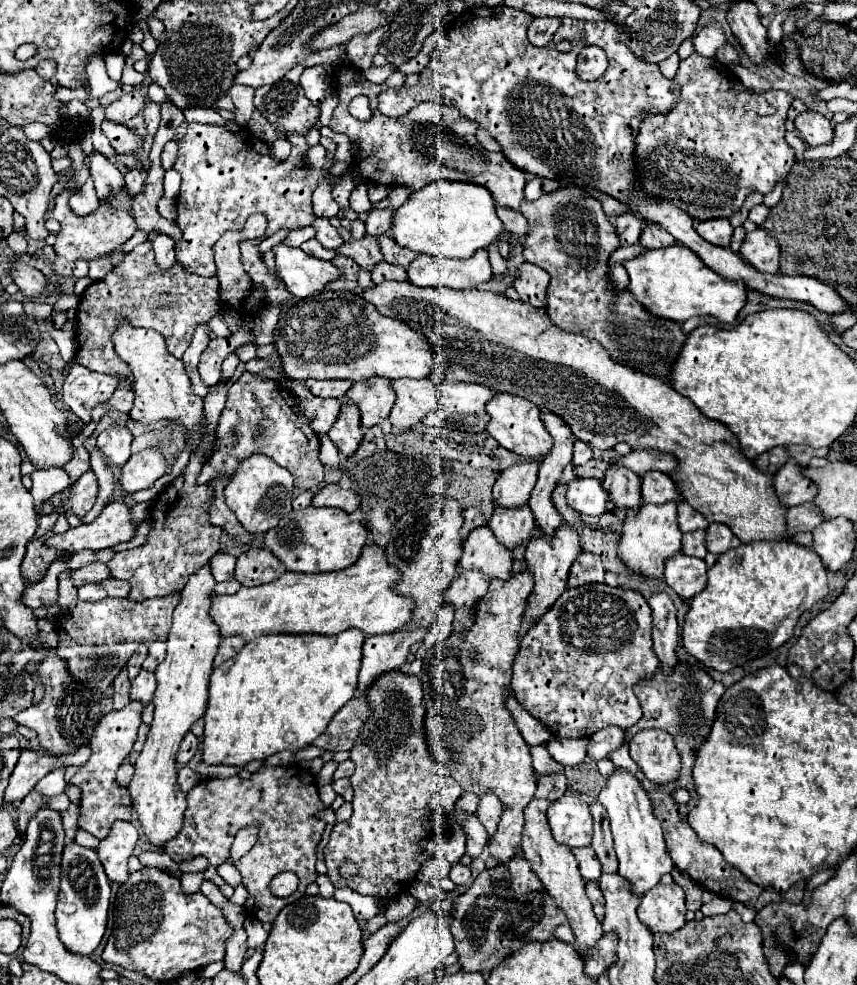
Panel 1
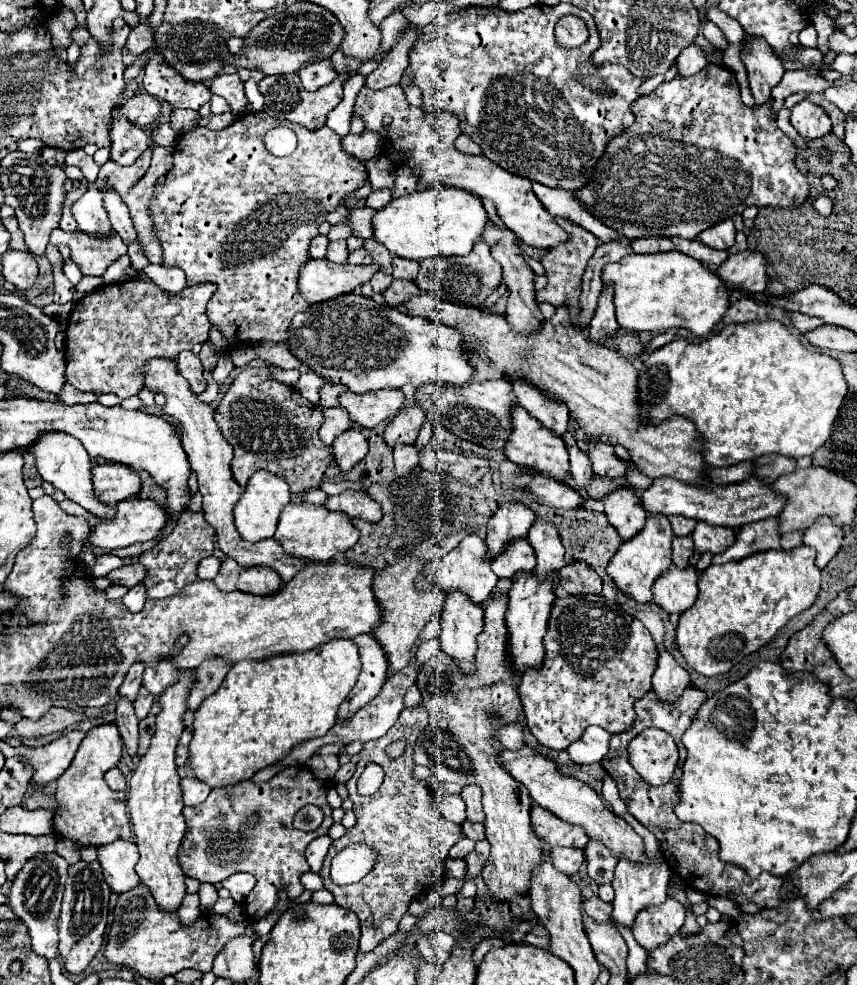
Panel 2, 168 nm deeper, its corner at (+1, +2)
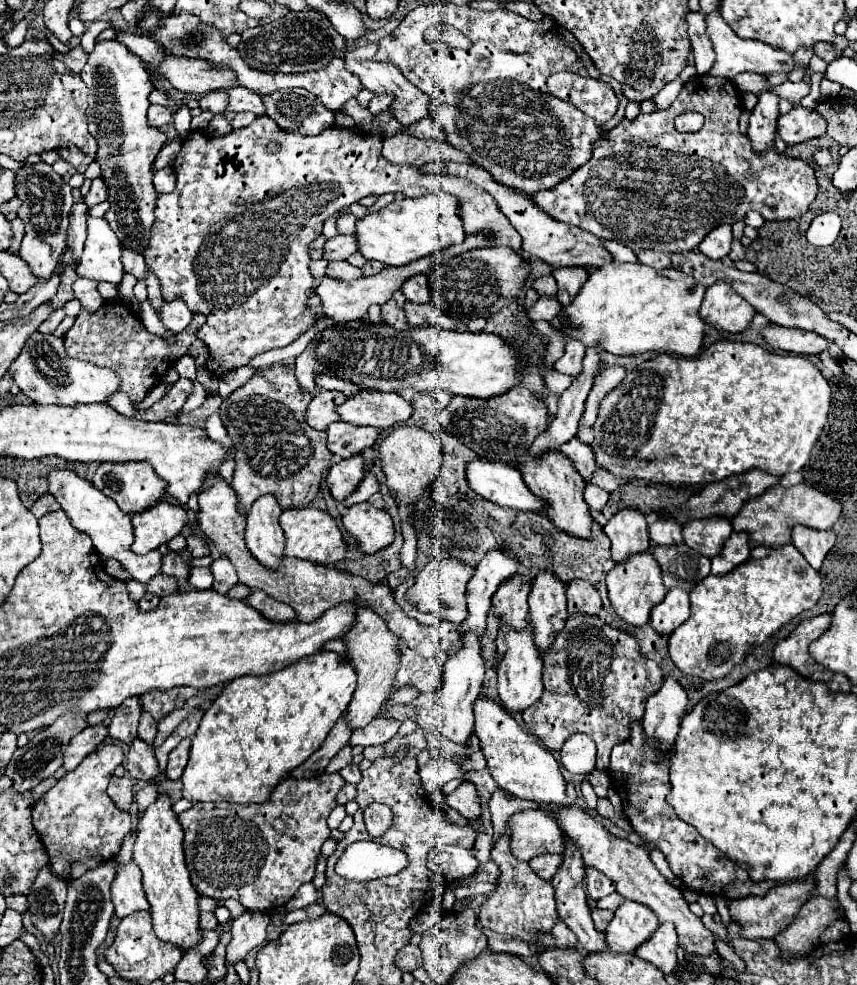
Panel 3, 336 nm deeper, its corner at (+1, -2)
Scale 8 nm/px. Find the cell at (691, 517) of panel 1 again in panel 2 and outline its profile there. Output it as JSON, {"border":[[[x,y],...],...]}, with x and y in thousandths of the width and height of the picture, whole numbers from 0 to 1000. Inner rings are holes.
{"border":[[[783,524],[781,530],[783,530],[783,538],[788,544],[804,544],[813,532],[813,528],[802,528],[799,524]]]}

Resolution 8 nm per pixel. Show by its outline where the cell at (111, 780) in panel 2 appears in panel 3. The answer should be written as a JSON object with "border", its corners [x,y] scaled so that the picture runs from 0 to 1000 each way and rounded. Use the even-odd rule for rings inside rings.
{"border":[[[144,788],[144,790],[130,790],[127,796],[127,810],[144,822],[155,820],[155,792]]]}

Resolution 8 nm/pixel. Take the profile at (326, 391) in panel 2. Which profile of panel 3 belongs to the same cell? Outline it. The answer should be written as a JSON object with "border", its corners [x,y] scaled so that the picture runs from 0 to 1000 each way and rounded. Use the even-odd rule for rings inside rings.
{"border":[[[372,396],[358,414],[358,430],[363,430],[368,437],[382,437],[386,428],[396,426],[393,412],[403,406],[403,400],[393,396]]]}

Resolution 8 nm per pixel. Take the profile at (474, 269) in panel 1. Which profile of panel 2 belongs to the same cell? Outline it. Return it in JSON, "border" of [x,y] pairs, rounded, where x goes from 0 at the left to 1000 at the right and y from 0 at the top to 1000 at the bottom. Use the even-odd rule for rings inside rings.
{"border":[[[559,242],[552,250],[552,254],[545,260],[526,260],[526,262],[503,262],[503,264],[491,264],[491,274],[484,284],[484,288],[503,296],[512,305],[550,311],[550,313],[561,313],[566,303],[585,288],[585,270],[582,266],[573,260],[571,248]]]}

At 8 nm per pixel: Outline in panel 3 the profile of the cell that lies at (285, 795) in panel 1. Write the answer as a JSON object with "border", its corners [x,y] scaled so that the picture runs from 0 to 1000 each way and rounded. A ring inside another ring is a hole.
{"border":[[[372,786],[365,790],[330,790],[305,816],[270,816],[270,814],[230,814],[225,820],[209,826],[216,843],[216,875],[223,885],[223,895],[235,910],[251,914],[274,912],[288,926],[316,926],[337,916],[351,897],[368,889],[368,873],[375,857],[384,851],[382,828],[393,818],[391,808],[403,792],[396,786]]]}

